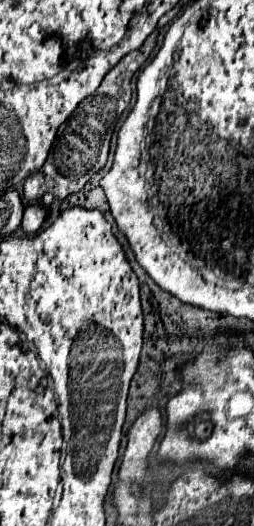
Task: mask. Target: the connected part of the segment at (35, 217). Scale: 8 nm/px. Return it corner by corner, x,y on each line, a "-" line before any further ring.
30,204
24,212
24,220
22,220
22,230
26,234
34,234
40,230
42,222
46,218
46,208
42,204

